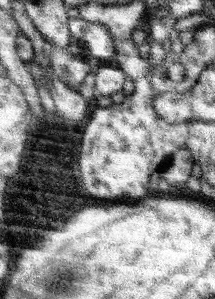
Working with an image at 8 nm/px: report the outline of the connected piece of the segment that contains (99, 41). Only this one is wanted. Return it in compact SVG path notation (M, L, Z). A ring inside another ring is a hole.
M81 17L69 20L69 29L73 37L86 43L83 53L89 57L96 57L102 62L114 55L116 48L112 35L106 25L89 23Z

